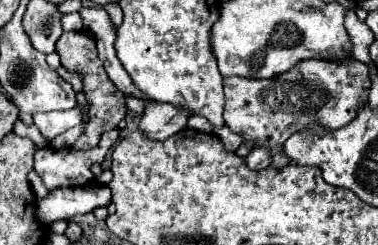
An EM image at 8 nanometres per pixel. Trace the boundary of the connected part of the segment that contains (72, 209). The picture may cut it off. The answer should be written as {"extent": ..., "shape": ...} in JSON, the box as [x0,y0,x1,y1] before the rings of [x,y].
{"extent":[36,181,110,225],"shape":[[[96,181],[82,187],[54,189],[46,199],[38,201],[36,217],[42,225],[52,225],[54,221],[68,221],[70,217],[92,213],[98,207],[110,205],[110,201],[110,187]]]}

